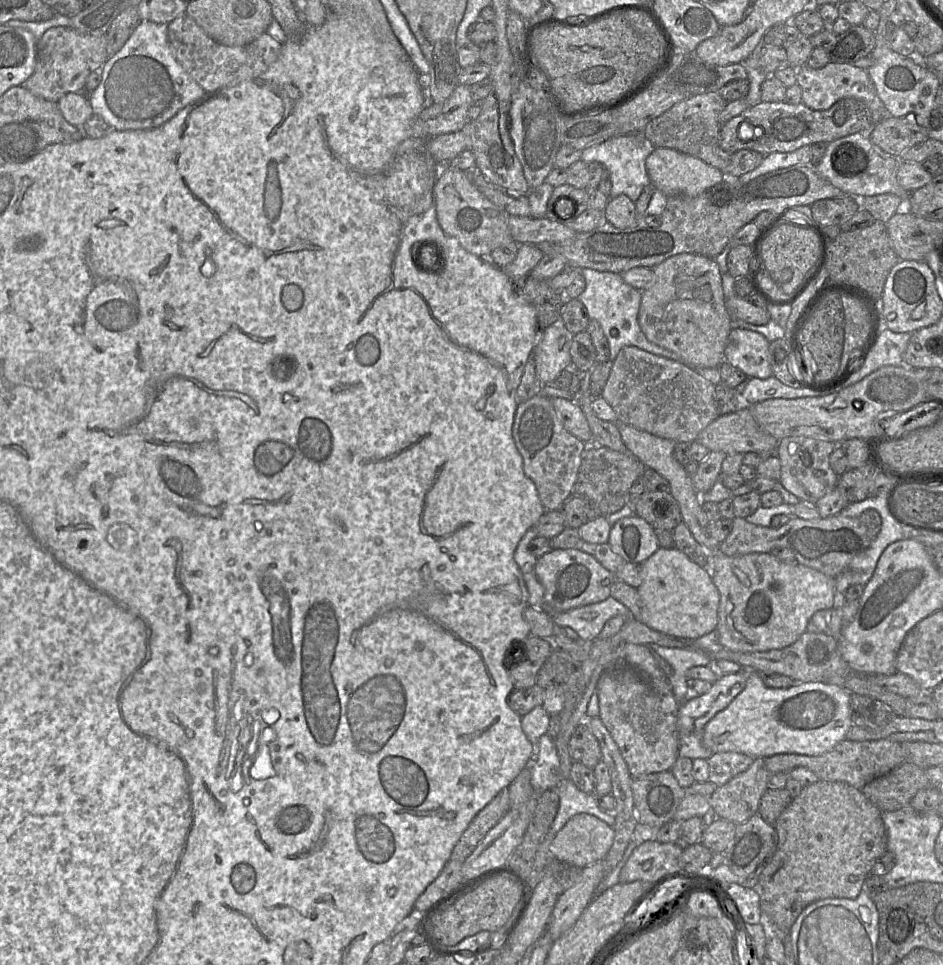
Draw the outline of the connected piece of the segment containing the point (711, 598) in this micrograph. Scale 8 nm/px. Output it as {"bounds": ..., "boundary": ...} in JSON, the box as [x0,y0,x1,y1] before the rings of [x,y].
{"bounds":[637,547,720,640],"boundary":[[[660,547],[642,564],[642,583],[637,588],[641,599],[641,622],[647,627],[665,634],[695,640],[716,629],[720,594],[708,571],[693,562],[678,549]]]}

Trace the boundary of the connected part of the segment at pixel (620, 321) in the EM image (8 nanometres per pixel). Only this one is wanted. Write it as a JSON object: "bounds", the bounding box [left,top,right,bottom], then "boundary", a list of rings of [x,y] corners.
{"bounds":[578,268,683,362],"boundary":[[[589,268],[579,270],[585,279],[586,286],[578,300],[586,307],[589,318],[600,324],[609,343],[609,360],[614,361],[622,347],[635,346],[657,356],[683,362],[676,353],[650,342],[642,332],[638,321],[642,290],[626,284],[620,273],[602,272]]]}

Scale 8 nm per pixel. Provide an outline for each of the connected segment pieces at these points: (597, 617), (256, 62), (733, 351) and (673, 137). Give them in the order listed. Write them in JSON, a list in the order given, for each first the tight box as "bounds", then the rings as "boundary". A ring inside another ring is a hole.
[{"bounds":[554,596,631,643],"boundary":[[[609,596],[602,602],[562,613],[562,618],[554,620],[554,622],[559,627],[573,629],[583,643],[591,643],[598,638],[605,623],[615,616],[631,618],[630,610],[621,602]]]},{"bounds":[167,14,282,93],"boundary":[[[187,14],[168,23],[167,36],[176,60],[206,93],[258,78],[277,61],[282,49],[282,44],[266,33],[244,46],[222,45],[208,36]]]},{"bounds":[725,328,773,378],"boundary":[[[733,328],[725,347],[725,361],[740,369],[748,378],[769,378],[773,376],[769,345],[770,341],[756,331]]]},{"bounds":[643,92,732,171],"boundary":[[[717,92],[690,96],[651,120],[643,133],[655,148],[677,150],[723,171],[730,164],[732,157],[732,154],[723,150],[719,144],[719,115],[726,103]]]}]

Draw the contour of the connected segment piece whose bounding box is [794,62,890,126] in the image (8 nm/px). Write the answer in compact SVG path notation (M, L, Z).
M829 62L826 66L813 69L806 64L794 68L797 83L801 88L802 103L812 110L823 111L829 109L838 100L854 98L864 103L871 114L872 126L886 118L887 110L879 98L875 85L868 71L851 64Z

